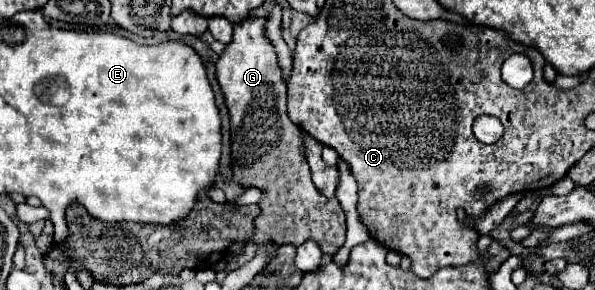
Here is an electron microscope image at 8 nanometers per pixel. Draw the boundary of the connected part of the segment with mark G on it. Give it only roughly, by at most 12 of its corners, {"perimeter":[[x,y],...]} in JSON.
{"perimeter":[[265,18],[217,62],[231,172],[263,198],[251,242],[345,242],[313,186]]}

